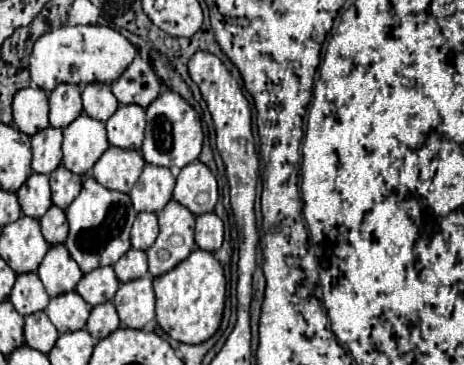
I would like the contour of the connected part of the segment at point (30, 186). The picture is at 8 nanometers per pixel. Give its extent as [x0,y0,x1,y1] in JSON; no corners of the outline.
[18,173,50,219]

